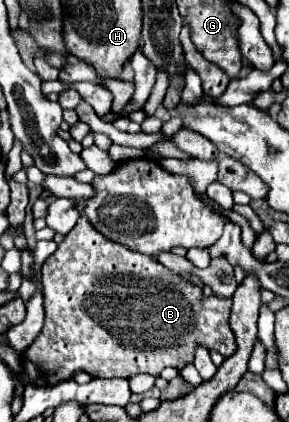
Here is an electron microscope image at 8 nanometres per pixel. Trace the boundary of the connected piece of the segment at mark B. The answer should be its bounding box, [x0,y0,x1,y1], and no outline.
[23,201,235,387]

